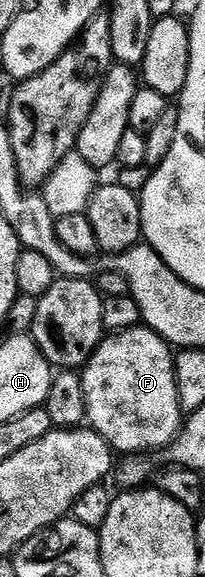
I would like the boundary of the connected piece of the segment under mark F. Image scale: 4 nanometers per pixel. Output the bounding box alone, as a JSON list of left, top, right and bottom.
[81,327,185,455]

